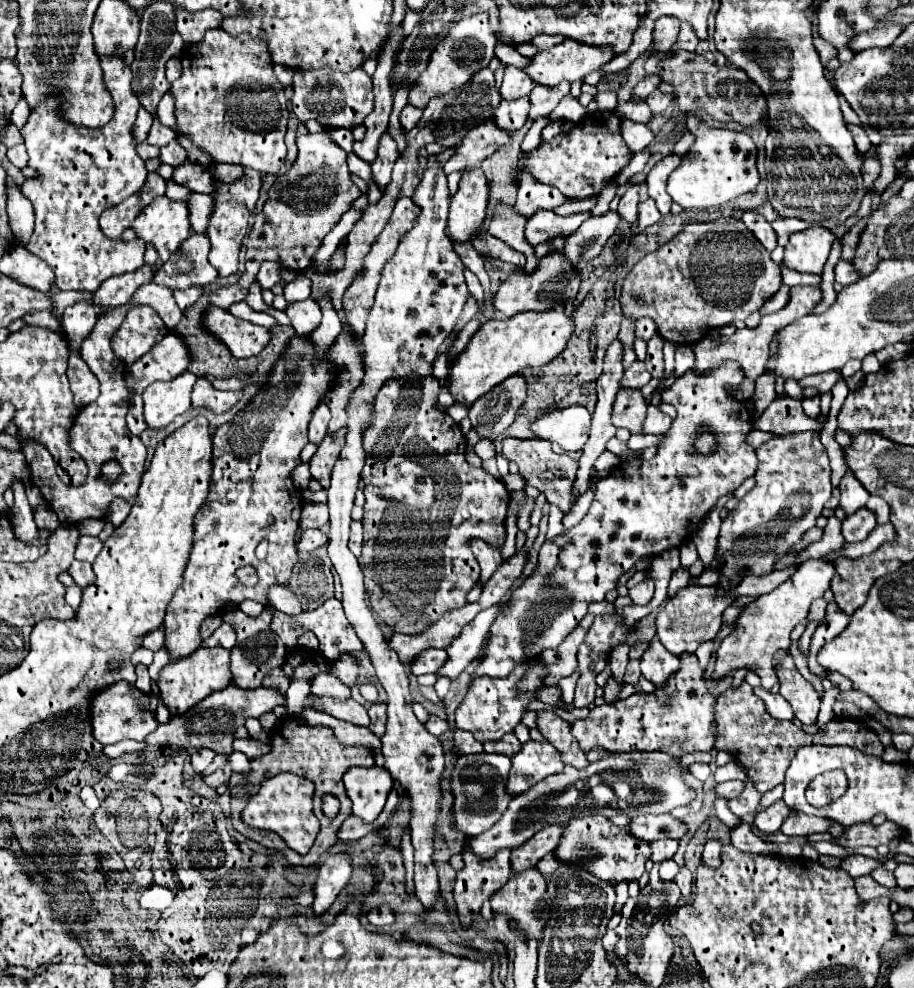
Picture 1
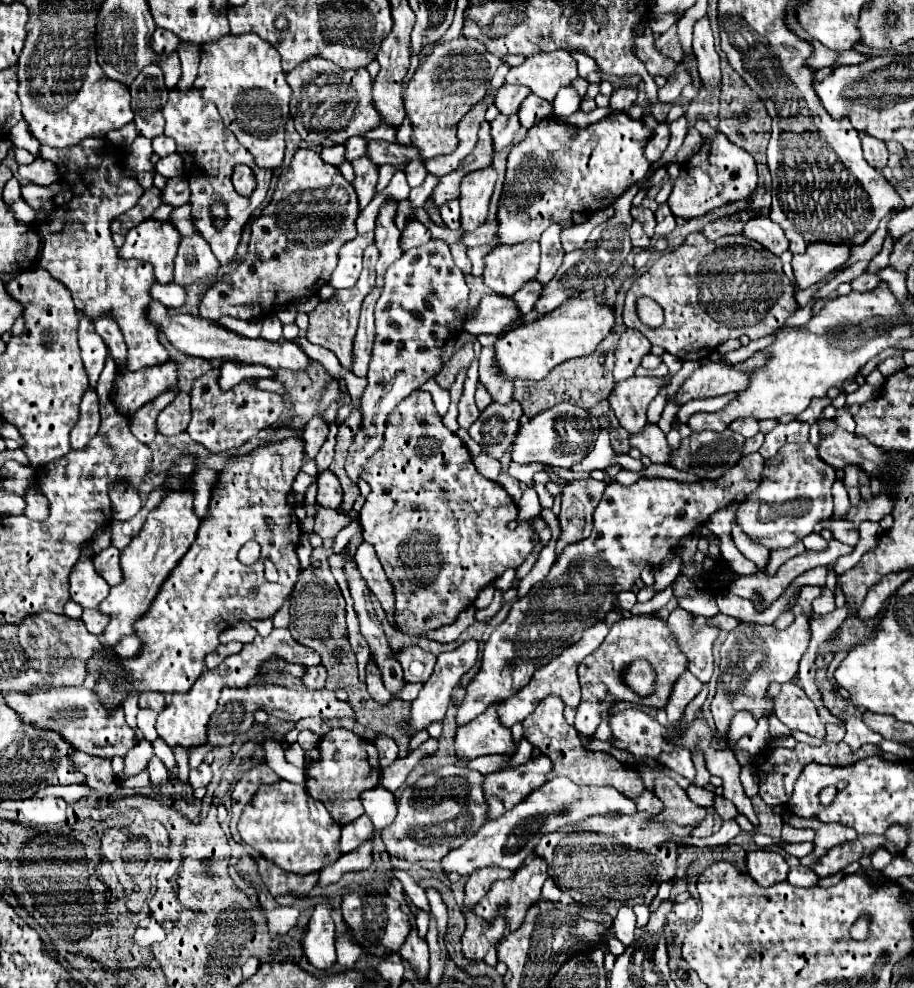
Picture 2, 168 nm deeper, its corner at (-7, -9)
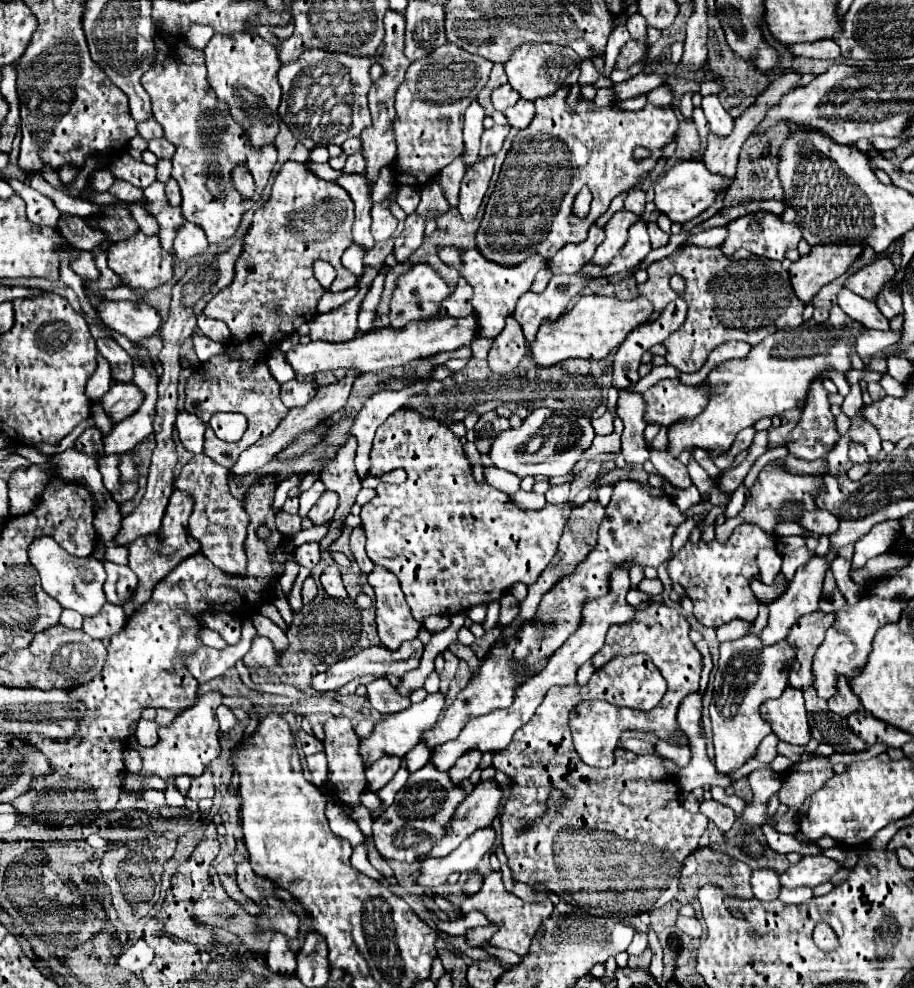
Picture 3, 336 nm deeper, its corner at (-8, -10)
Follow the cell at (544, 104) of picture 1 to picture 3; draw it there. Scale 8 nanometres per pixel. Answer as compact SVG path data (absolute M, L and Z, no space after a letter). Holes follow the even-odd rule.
M519 99L513 107L505 109L503 115L507 117L507 123L515 129L525 129L529 125L529 119L533 119L533 101Z

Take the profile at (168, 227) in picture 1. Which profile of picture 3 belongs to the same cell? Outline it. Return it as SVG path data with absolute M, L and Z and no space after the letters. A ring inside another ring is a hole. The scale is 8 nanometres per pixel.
M145 233L133 235L133 239L125 239L121 243L111 243L107 247L107 261L109 267L121 277L121 283L131 287L131 289L143 289L151 291L157 289L159 285L167 283L173 277L173 255L161 249L157 235L147 237Z

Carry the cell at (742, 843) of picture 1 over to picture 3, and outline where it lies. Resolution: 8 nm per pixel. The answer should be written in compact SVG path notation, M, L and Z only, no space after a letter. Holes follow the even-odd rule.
M757 869L751 875L751 887L757 899L761 901L771 901L777 899L779 895L779 873L773 869Z

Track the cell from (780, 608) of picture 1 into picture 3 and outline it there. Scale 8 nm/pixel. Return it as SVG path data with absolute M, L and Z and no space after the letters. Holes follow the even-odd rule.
M745 635L737 641L721 643L721 657L719 657L719 669L715 673L713 681L713 699L709 705L711 723L713 723L713 743L715 743L715 767L717 773L733 773L739 767L743 767L751 757L755 757L759 743L763 737L771 733L769 723L761 717L759 705L769 697L779 697L787 687L787 669L783 669L783 661L791 659L795 655L795 649L787 645L787 641L781 641L773 647L761 645L757 635Z

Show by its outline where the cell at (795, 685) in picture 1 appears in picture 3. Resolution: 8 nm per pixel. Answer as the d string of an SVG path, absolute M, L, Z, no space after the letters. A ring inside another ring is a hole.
M787 687L779 699L767 699L761 705L763 717L771 723L779 741L789 745L809 743L809 721L803 705L803 693Z

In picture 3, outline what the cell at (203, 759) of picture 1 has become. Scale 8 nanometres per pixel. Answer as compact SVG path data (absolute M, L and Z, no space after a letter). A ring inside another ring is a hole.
M205 771L205 775L197 779L191 779L191 789L187 793L189 799L205 799L205 797L211 799L213 795L215 795L215 787L213 787L213 779L209 771Z

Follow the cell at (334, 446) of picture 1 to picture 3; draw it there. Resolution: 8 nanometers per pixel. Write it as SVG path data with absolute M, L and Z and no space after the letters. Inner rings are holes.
M325 491L323 497L311 507L307 517L311 519L313 525L325 525L329 523L329 519L333 519L335 509L337 509L337 495L333 495L331 491Z

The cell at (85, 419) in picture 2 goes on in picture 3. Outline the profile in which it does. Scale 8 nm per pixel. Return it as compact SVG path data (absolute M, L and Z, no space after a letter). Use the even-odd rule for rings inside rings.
M87 429L79 439L77 439L77 443L75 443L75 447L81 447L81 451L85 451L87 455L93 455L93 457L97 457L97 455L103 455L103 451L101 451L101 441L103 439L103 435L101 435L101 431L99 429Z

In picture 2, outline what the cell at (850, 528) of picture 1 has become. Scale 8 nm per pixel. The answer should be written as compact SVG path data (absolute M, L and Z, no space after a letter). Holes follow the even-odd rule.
M832 520L832 522L828 524L828 528L832 530L832 534L834 534L836 540L840 540L840 542L844 542L844 544L848 544L848 546L856 546L858 540L860 540L860 534L858 534L856 524L852 524L852 522L848 522L848 520L840 520L840 522Z

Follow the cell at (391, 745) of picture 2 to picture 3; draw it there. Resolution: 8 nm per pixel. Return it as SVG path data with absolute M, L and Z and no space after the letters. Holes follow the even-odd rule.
M389 755L385 759L379 759L377 763L369 765L365 769L369 791L379 791L381 787L385 787L393 779L393 775L399 771L399 767L401 767L401 759L389 757Z

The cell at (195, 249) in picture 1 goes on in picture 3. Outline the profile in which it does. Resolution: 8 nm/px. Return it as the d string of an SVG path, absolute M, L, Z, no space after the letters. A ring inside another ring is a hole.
M185 221L175 237L175 257L177 259L191 259L195 255L203 255L207 251L209 243L201 227L197 227L191 221Z

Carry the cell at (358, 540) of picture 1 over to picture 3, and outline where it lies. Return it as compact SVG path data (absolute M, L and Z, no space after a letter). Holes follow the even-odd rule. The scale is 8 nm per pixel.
M375 567L375 571L369 575L369 585L375 591L375 623L381 645L387 649L397 649L403 641L415 639L421 623L411 615L395 575Z

